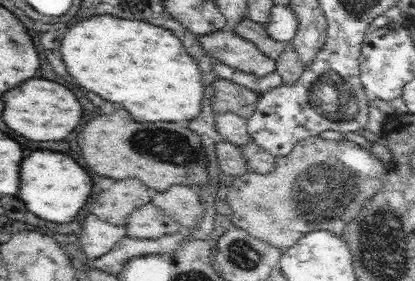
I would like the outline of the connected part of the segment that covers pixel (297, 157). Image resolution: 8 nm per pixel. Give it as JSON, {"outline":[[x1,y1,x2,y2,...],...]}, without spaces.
{"outline":[[310,137,301,140,293,146,292,151,285,156,279,155,275,157,275,168,267,174,259,174,251,171,244,172,243,174,234,177,230,186,223,190,226,196,227,204,231,208,232,214,229,216,229,222,233,226,246,230,251,236,262,240,263,242,273,245,281,251,286,251,290,246,293,246,301,237,309,234,311,231,324,230,329,231,337,236,340,236,344,231,345,224,356,218,356,214,359,214,361,208,363,208,363,202,367,200,367,195,371,194,371,191,378,185,378,178,382,177,382,170,385,165,381,164,377,160,376,156,370,152,367,146,359,146,359,142,339,141,339,138,335,138,335,141,326,141,320,137]]}

